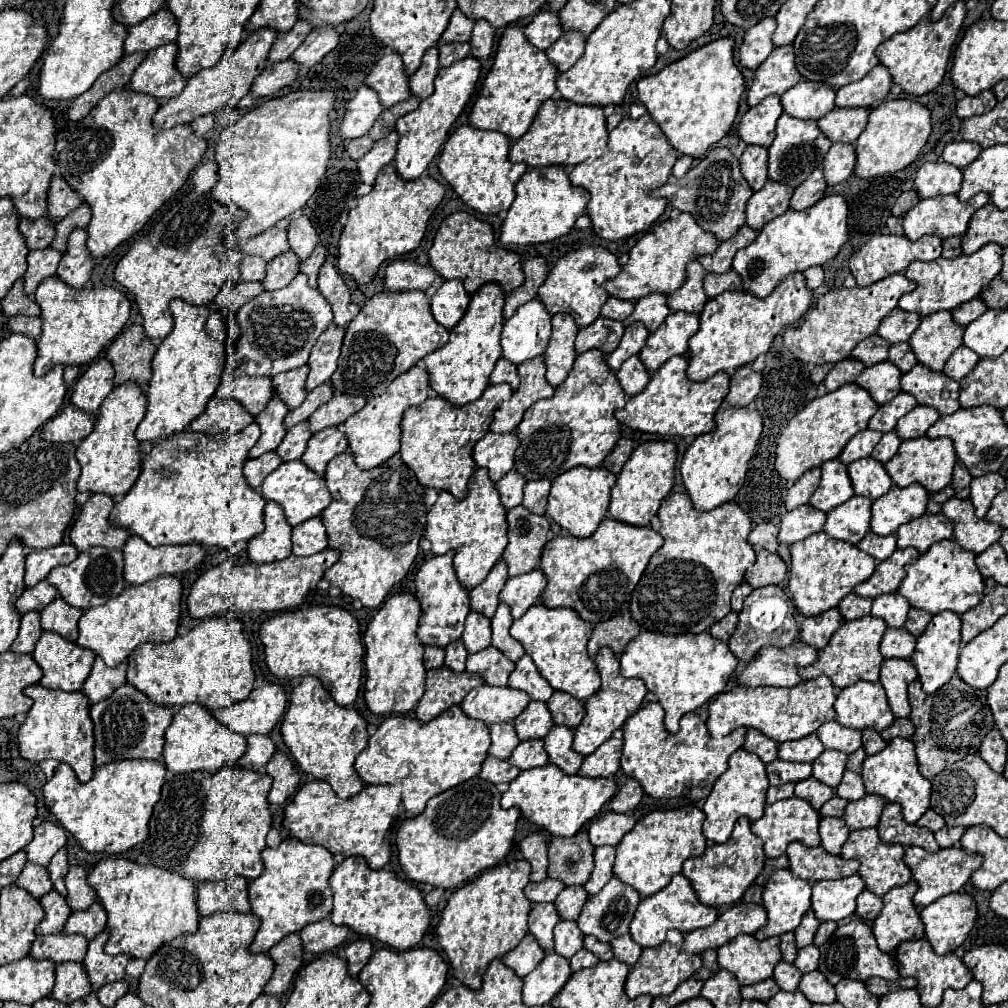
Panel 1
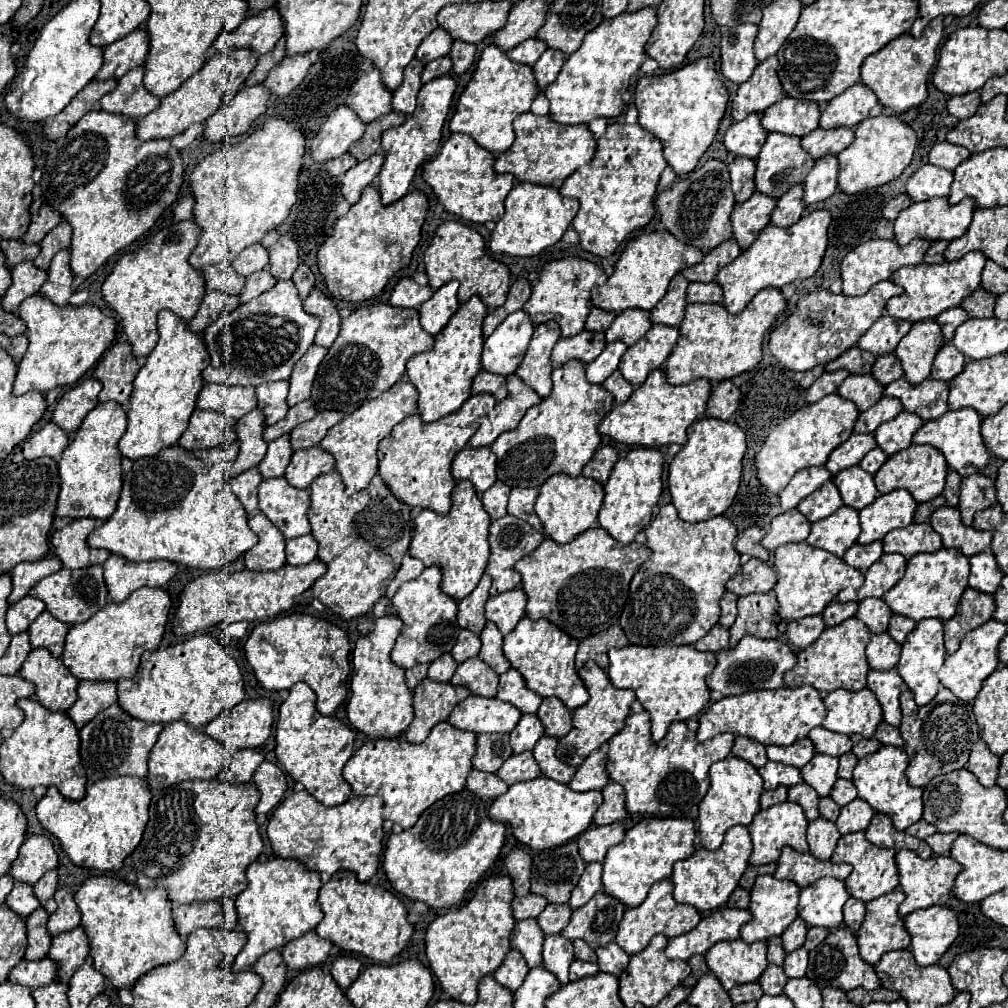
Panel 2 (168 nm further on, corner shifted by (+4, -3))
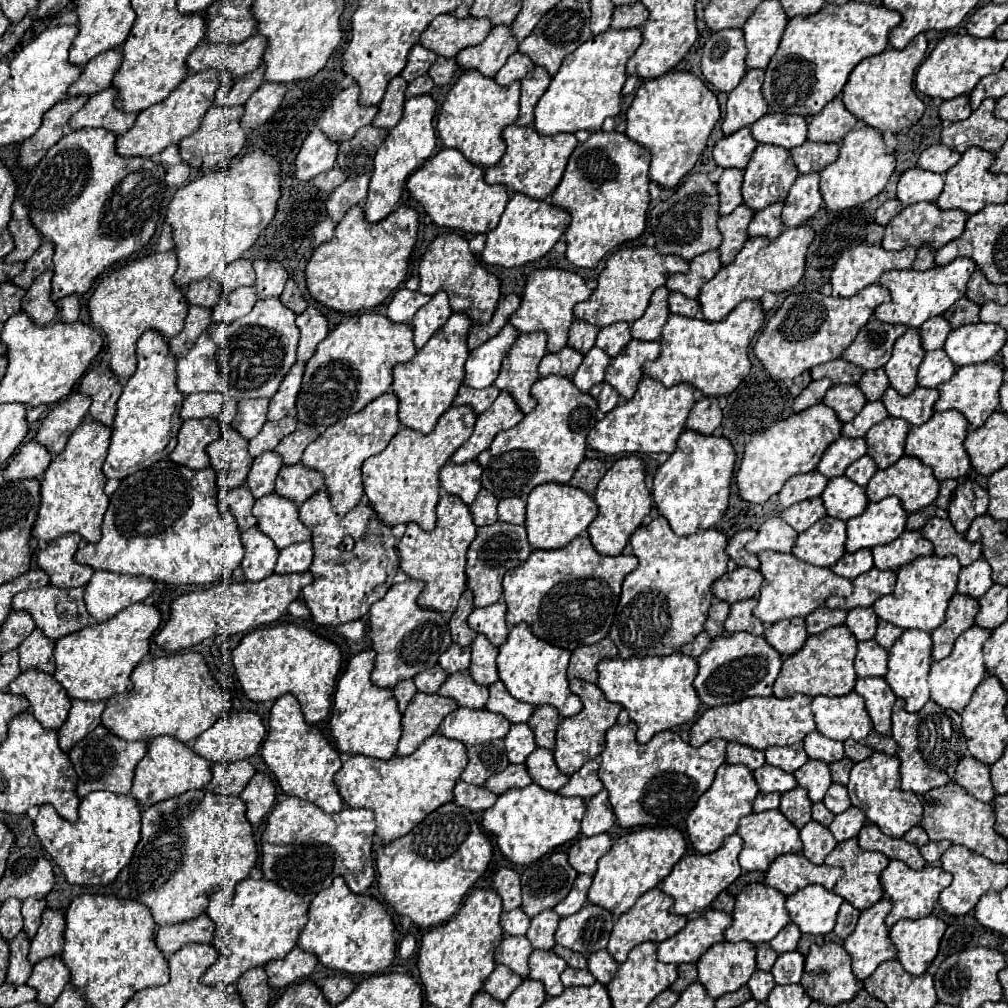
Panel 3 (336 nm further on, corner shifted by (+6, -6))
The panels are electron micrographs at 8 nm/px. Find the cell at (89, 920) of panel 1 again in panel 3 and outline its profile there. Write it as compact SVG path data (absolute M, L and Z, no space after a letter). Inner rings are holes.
M60 955L46 957L34 965L34 971L28 979L28 985L38 989L38 1001L44 1005L52 1005L62 989L70 983L70 971Z

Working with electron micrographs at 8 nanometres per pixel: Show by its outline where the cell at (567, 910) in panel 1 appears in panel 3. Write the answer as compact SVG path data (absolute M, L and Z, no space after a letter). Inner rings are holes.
M552 909L542 911L536 917L532 917L532 923L530 923L526 937L530 939L534 949L552 949L556 945L554 933L556 933L558 923L560 923L560 915Z

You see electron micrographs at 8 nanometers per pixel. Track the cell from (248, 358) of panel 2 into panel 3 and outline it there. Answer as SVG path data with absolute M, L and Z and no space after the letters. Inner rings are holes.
M280 297L258 299L248 315L228 325L210 325L198 337L190 353L178 359L178 389L184 395L220 391L234 399L272 397L290 367L296 363L298 337L296 315L280 301Z

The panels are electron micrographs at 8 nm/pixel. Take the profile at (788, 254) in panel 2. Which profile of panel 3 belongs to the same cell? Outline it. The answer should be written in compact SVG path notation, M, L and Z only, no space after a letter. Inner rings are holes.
M808 225L786 229L778 239L750 237L740 255L730 265L724 265L702 287L698 301L702 303L704 319L720 321L744 299L760 299L768 291L782 293L786 289L792 289L804 277L804 257L812 241L814 231Z

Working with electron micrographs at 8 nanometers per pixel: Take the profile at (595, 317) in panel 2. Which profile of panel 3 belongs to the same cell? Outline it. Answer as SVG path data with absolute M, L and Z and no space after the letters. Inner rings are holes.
M576 319L576 321L572 323L572 329L570 329L568 345L570 345L570 347L574 347L576 351L582 351L582 353L586 355L586 353L594 347L598 331L600 331L600 327L590 325L590 323L584 323L584 321Z

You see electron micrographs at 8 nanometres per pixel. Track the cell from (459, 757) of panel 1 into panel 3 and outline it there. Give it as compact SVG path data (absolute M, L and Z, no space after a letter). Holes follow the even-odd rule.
M442 733L428 737L412 755L392 759L370 759L366 755L352 755L336 773L336 787L350 807L368 807L376 811L376 833L384 841L404 837L428 813L452 801L454 785L466 769L466 745L446 739Z

